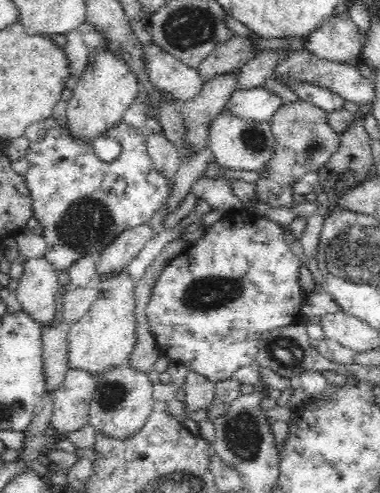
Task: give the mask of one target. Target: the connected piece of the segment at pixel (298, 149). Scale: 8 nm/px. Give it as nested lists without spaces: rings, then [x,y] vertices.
[[[305,100],[283,103],[277,113],[269,119],[271,130],[277,140],[276,155],[267,172],[261,173],[262,178],[256,185],[257,198],[271,208],[291,208],[295,205],[291,185],[310,172],[319,172],[333,155],[342,147],[342,132],[337,132],[329,124],[328,111]]]

